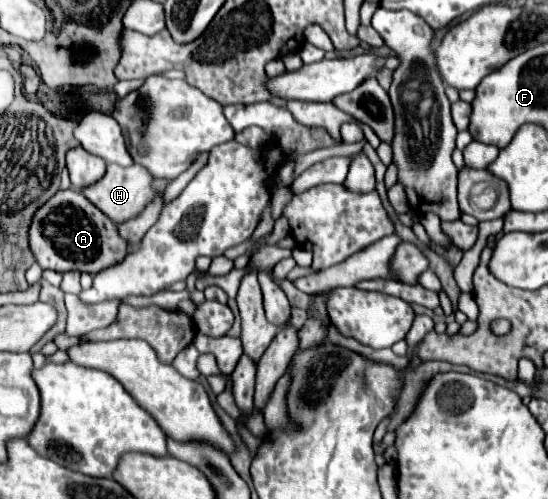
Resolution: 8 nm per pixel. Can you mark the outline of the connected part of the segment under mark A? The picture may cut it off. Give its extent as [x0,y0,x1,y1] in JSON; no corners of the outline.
[28,190,128,274]

